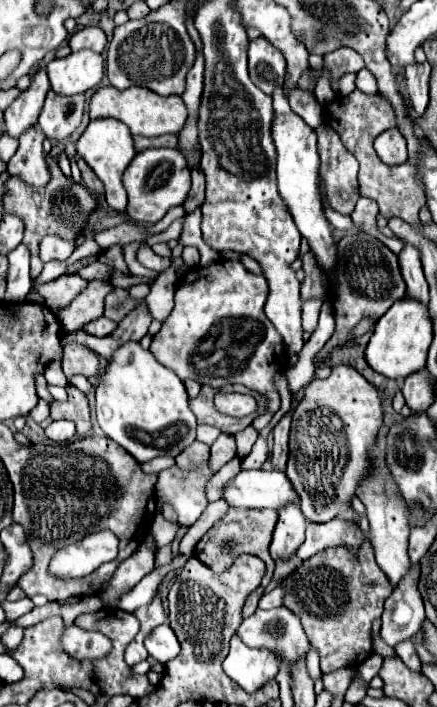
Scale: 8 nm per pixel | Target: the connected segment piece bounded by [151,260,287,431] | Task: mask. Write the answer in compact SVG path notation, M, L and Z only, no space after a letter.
M219 260L207 268L191 268L175 290L175 308L151 342L155 358L181 380L191 378L215 388L223 384L243 384L263 394L268 401L267 409L252 423L257 431L269 425L281 406L273 376L281 368L287 368L283 340L263 312L267 296L269 286L265 276L249 272L239 260Z

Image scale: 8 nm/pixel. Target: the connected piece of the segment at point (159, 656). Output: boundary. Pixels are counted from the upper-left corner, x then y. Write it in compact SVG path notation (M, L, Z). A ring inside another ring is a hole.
M163 624L163 626L157 626L147 638L145 638L145 648L147 652L161 664L169 662L171 658L175 658L181 650L179 646L179 640L175 636L175 632L171 630L169 624Z

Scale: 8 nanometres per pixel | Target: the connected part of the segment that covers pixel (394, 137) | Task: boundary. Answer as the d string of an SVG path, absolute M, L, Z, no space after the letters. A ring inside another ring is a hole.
M391 128L391 130L381 132L381 134L375 138L375 150L377 150L377 156L379 156L385 164L389 164L389 166L407 162L405 136L403 136L397 128Z

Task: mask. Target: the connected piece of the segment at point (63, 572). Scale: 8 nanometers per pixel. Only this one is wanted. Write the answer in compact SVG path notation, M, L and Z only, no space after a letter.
M111 530L91 532L81 540L57 550L51 558L49 573L52 575L56 567L55 577L62 579L85 577L101 564L117 558L117 544L119 538Z

